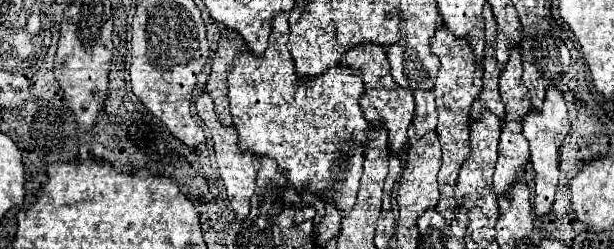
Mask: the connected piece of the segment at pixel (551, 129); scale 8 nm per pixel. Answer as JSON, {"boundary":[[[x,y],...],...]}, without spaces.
{"boundary":[[[547,88],[545,102],[541,110],[527,112],[527,118],[523,118],[523,134],[529,140],[531,148],[531,162],[535,168],[535,214],[545,216],[551,210],[551,204],[555,200],[555,188],[559,182],[559,148],[563,138],[569,132],[569,120],[567,120],[567,106],[565,98],[557,88]]]}

